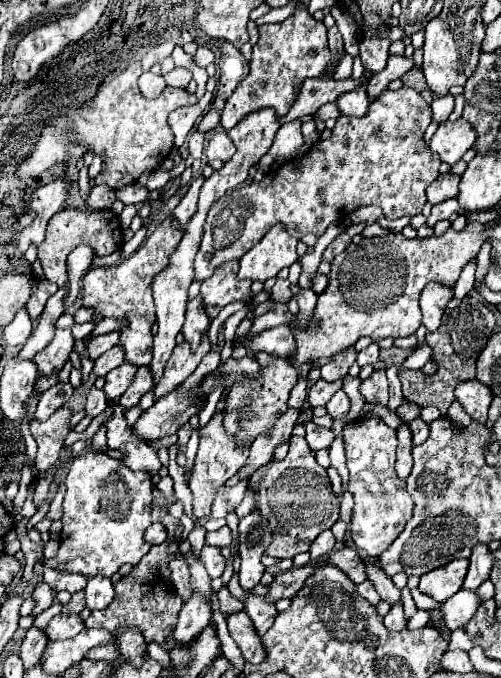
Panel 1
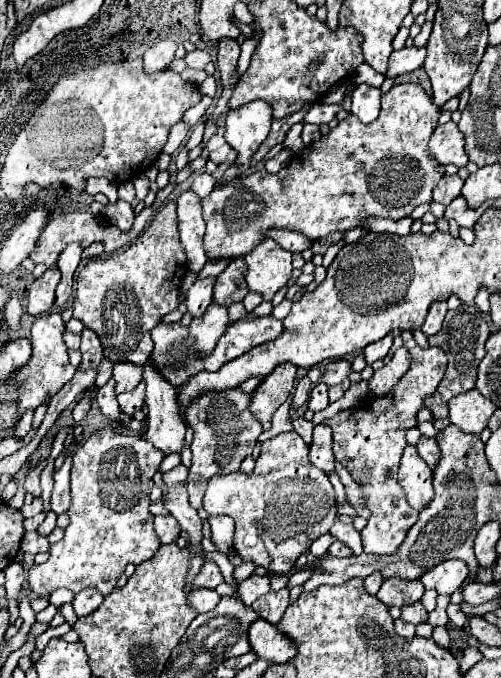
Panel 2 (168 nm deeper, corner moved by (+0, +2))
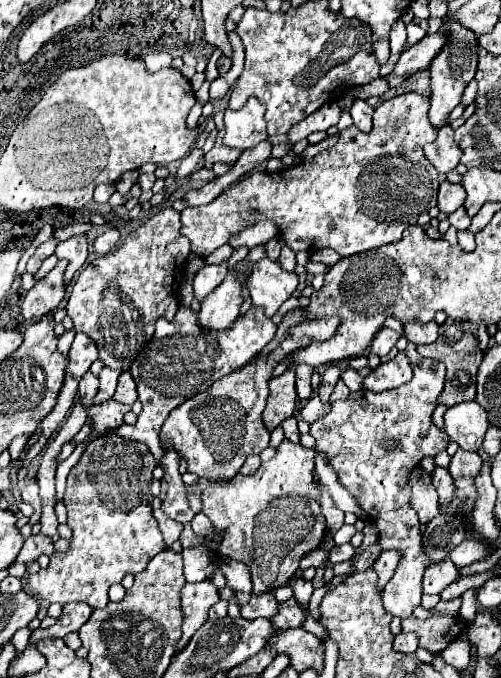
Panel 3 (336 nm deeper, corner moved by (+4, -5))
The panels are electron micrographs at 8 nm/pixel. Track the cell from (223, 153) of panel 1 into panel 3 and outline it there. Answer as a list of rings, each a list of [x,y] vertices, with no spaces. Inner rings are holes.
[[[218,132],[214,148],[204,154],[204,160],[206,160],[206,162],[210,162],[210,164],[216,164],[216,162],[230,162],[230,164],[234,164],[234,162],[238,160],[238,156],[240,156],[242,152],[240,152],[238,148],[228,148],[228,146],[224,146],[222,138],[224,138],[224,132]]]

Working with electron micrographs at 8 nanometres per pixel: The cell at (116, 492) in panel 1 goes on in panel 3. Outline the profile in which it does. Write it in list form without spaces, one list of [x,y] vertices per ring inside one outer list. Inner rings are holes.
[[[116,434],[96,438],[88,444],[78,464],[68,474],[68,488],[64,494],[64,506],[68,510],[68,526],[74,530],[70,538],[70,552],[56,552],[50,558],[50,566],[28,576],[28,592],[44,602],[68,604],[82,600],[90,608],[102,608],[108,604],[108,588],[124,578],[124,574],[138,574],[146,564],[162,552],[164,540],[158,530],[158,522],[152,516],[152,470],[156,468],[156,460],[150,454],[146,444],[120,438]]]

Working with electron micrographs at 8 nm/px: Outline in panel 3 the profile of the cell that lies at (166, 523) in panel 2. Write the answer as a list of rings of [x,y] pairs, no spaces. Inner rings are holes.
[[[160,508],[154,510],[154,516],[156,516],[158,526],[160,526],[160,532],[162,532],[162,536],[164,536],[164,544],[170,546],[172,542],[176,542],[176,540],[180,538],[180,532],[182,532],[184,526],[182,526],[180,522],[172,520],[172,518],[166,518],[166,514],[164,514]]]

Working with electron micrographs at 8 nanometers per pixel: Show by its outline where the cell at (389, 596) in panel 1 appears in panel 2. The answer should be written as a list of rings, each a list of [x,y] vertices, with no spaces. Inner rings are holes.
[[[336,519],[336,523],[332,525],[330,533],[332,533],[332,535],[338,539],[338,541],[346,543],[346,545],[352,549],[352,553],[354,553],[354,555],[362,555],[362,553],[364,553],[360,533],[358,533],[358,531],[356,531],[352,525],[342,525],[342,523]]]

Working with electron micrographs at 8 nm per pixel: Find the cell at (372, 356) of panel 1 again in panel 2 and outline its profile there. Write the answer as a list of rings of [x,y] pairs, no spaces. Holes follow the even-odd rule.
[[[386,335],[384,339],[380,339],[380,341],[374,341],[374,343],[370,343],[370,345],[366,345],[364,347],[364,359],[366,359],[366,363],[368,365],[372,365],[374,361],[378,361],[378,359],[384,359],[386,357],[386,353],[388,353],[388,349],[390,349],[390,345],[392,345],[392,335]]]

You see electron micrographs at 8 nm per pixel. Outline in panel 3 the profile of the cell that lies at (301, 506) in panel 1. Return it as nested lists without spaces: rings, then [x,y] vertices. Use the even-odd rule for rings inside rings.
[[[284,440],[276,448],[276,456],[250,474],[236,474],[228,486],[210,486],[204,490],[202,512],[212,520],[216,532],[222,532],[222,542],[216,550],[218,558],[230,558],[244,562],[252,574],[252,594],[272,592],[284,586],[300,566],[302,556],[316,550],[326,536],[326,520],[318,504],[318,488],[314,482],[314,456],[316,450],[308,450],[302,444],[292,444]]]

